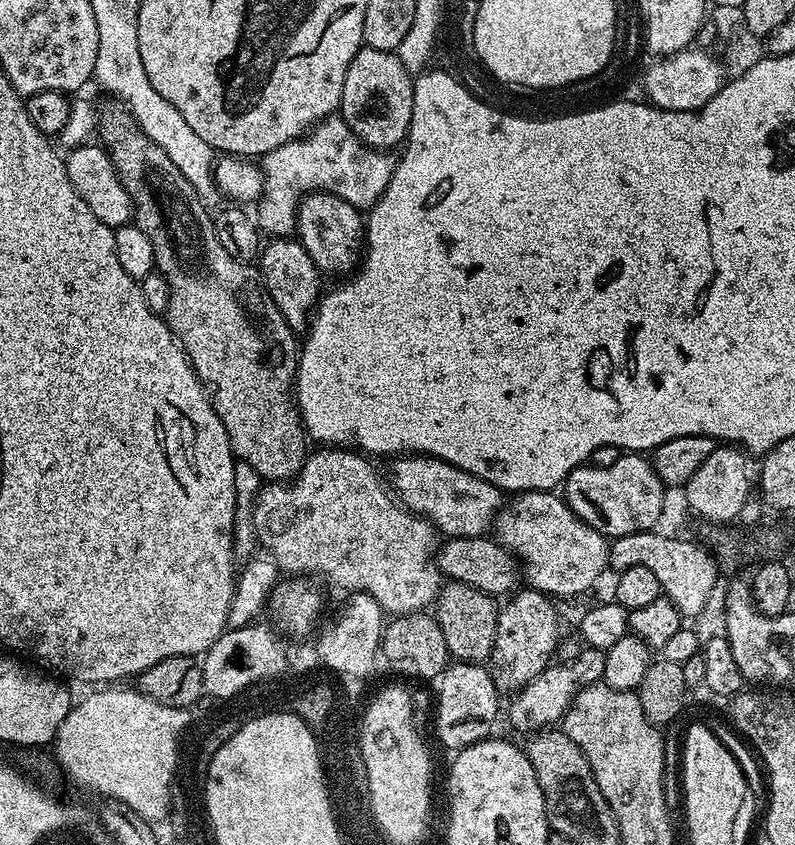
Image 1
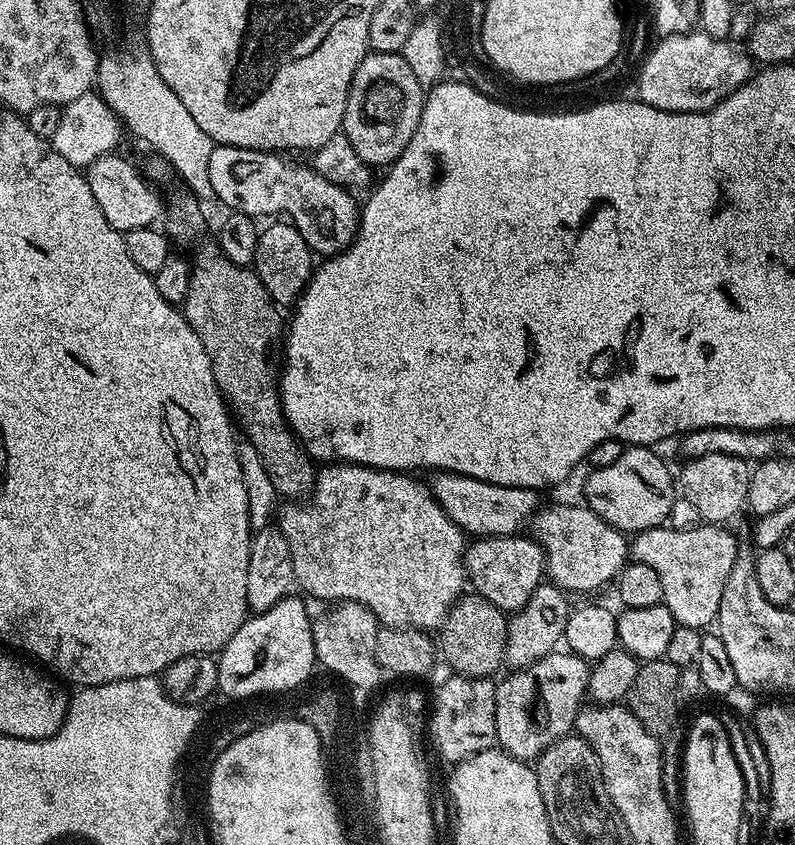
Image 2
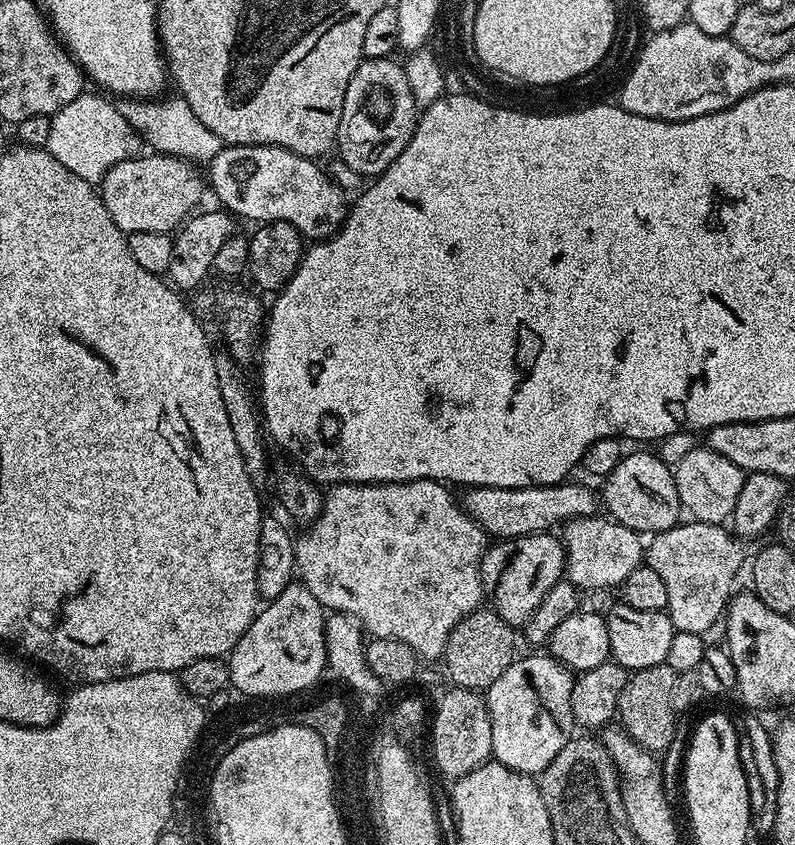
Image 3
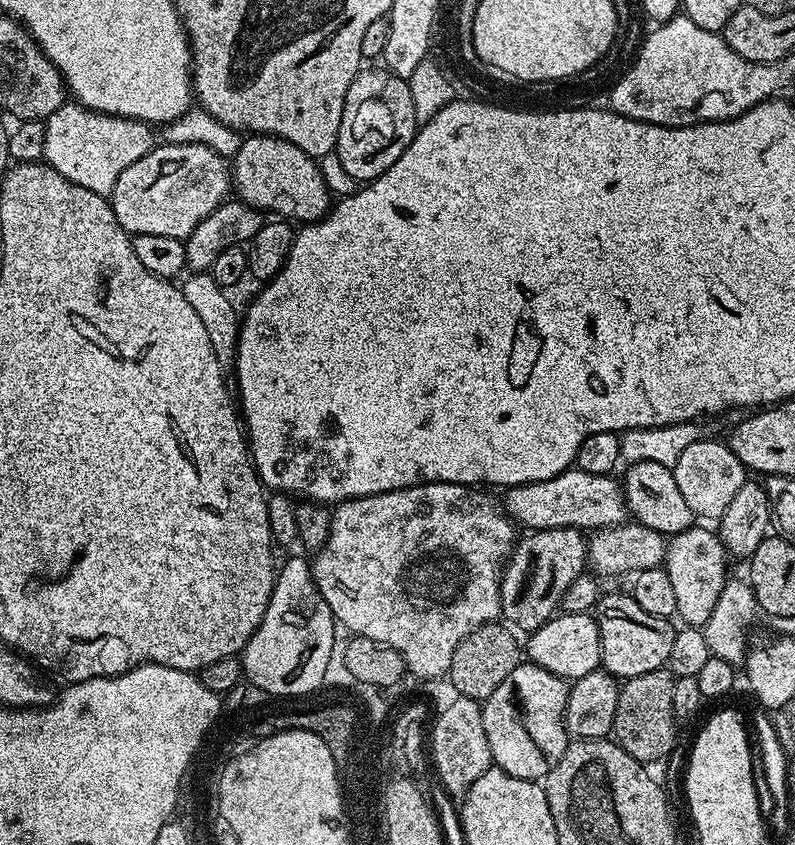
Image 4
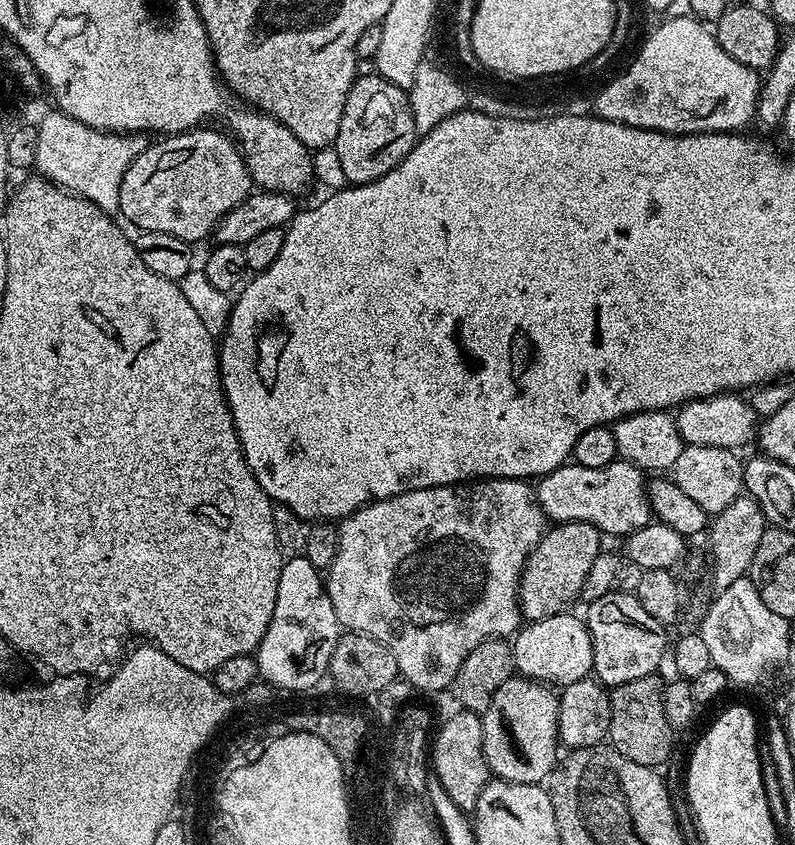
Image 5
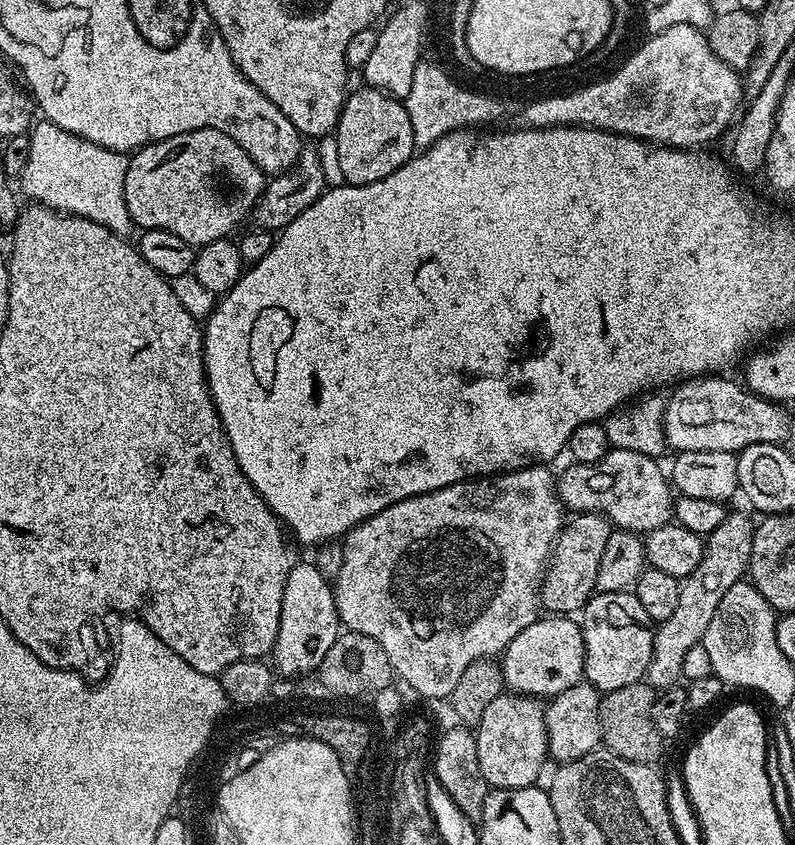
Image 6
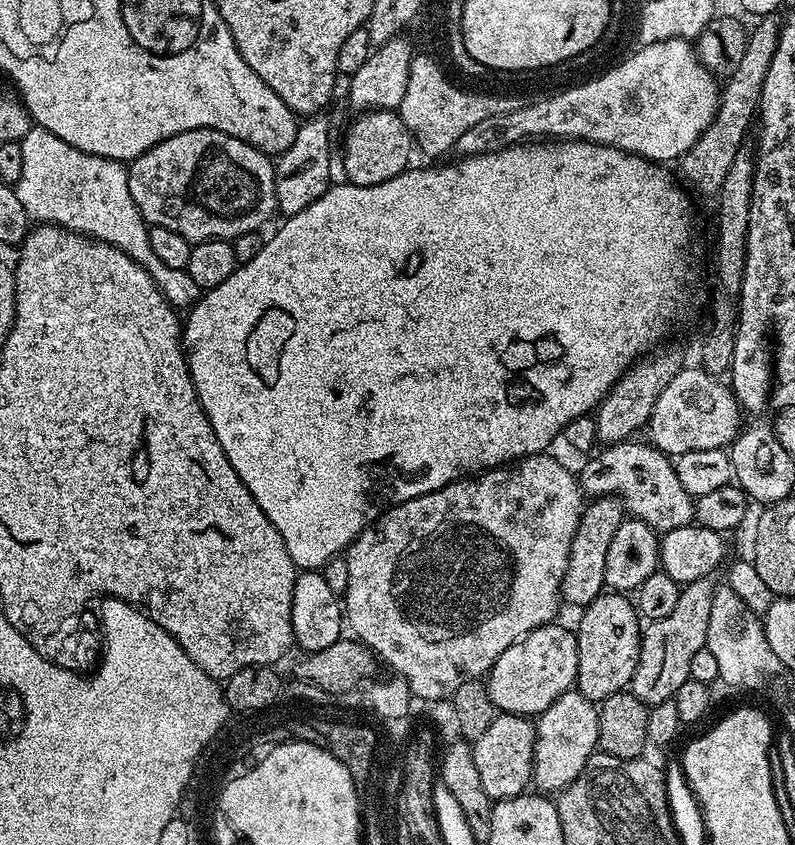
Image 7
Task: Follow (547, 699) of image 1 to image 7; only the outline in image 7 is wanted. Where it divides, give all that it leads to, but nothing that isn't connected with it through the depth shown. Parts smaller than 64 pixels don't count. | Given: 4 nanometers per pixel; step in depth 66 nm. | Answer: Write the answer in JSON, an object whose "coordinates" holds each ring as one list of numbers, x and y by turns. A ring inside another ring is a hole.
{"coordinates":[[493,715,486,734,472,744,474,766,478,766,478,778,482,781,482,790,493,802,521,795,524,787,532,784,532,755,536,741,536,726,529,717]]}

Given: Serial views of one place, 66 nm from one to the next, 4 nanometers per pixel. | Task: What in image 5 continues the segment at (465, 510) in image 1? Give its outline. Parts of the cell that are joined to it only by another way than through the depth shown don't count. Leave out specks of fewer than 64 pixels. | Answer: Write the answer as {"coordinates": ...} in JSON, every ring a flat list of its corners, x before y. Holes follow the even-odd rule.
{"coordinates":[[619,458,610,462,610,466,598,466,598,470,590,470,590,466,578,466,575,462,565,462,550,474,539,477,534,491,536,501,549,521,556,524,590,523,605,537,627,538,642,530,642,526,649,524,654,516,644,478,643,471]]}

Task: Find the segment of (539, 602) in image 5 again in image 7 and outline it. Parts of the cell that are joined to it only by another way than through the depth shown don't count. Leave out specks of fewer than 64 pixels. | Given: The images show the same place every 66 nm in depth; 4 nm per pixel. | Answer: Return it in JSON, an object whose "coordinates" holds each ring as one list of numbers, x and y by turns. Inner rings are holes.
{"coordinates":[[615,496,595,497,585,509,580,518,578,530,571,542,571,553,568,556,566,574,560,587,561,599,583,608,603,593,605,580,606,553,610,548,610,541,618,526,626,518,623,501]]}

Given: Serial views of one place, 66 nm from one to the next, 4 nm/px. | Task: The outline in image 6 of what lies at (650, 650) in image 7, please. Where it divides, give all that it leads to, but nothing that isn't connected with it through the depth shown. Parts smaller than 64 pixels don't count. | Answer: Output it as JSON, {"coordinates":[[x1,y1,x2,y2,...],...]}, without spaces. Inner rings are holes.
{"coordinates":[[742,512,725,513,721,525,704,541,702,562,689,576,680,580,678,607,670,618,659,621,654,638,654,654,648,667,647,683,657,690,673,687,681,679,682,661,690,646,701,643,718,603,729,588,747,573,750,550,753,549,754,522]]}

